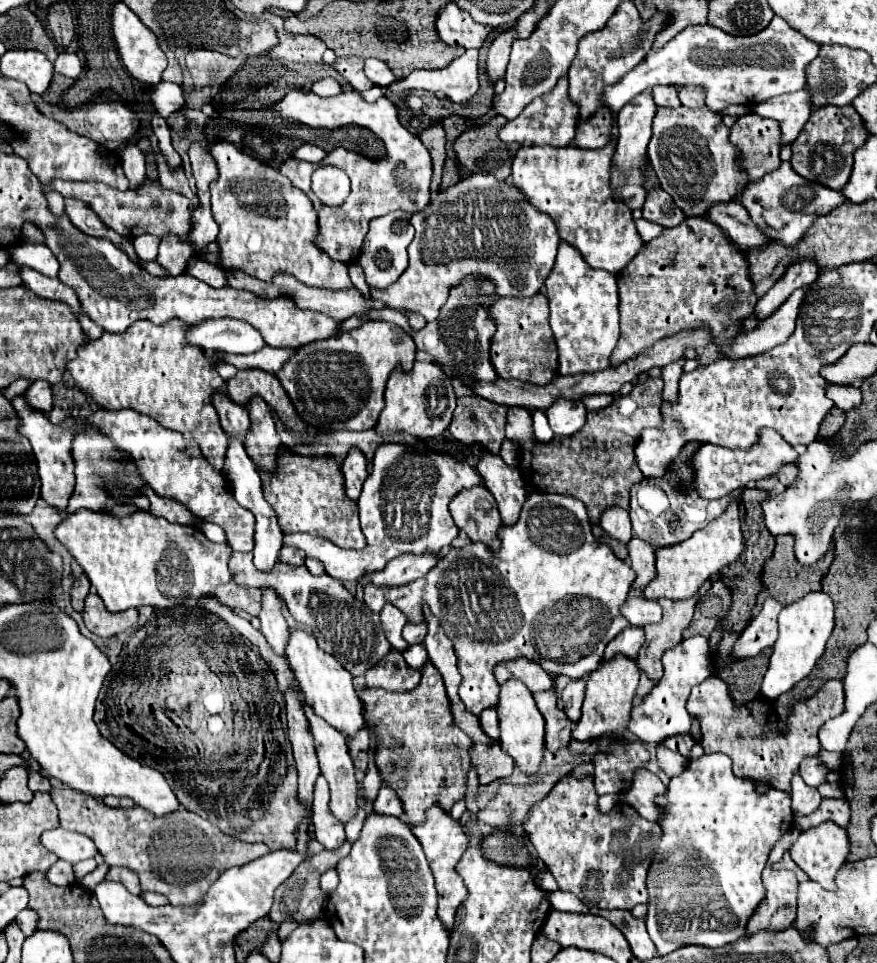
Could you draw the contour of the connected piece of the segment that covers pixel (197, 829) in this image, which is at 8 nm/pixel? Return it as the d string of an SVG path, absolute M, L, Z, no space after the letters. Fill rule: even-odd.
M72 788L52 790L60 810L60 826L90 836L110 866L124 866L140 876L142 892L164 894L172 906L190 906L202 900L218 876L234 866L244 866L270 848L262 842L248 844L220 832L198 814L180 808L170 816L150 816L144 808L110 808L102 800L74 792Z

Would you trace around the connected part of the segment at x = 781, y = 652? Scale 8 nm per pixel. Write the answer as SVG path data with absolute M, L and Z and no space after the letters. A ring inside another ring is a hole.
M823 591L810 592L802 600L782 608L778 616L780 636L772 646L770 664L762 682L762 696L776 700L780 694L788 692L794 684L806 678L816 666L818 658L822 658L824 646L832 634L832 628L834 628L834 604L830 596Z

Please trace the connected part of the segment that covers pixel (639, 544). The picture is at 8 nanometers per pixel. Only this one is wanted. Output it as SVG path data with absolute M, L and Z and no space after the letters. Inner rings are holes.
M634 536L628 542L628 550L630 550L630 566L636 572L634 588L642 590L656 576L656 568L654 568L654 560L656 560L654 558L654 548L650 544L646 544L644 540L640 540L640 538Z

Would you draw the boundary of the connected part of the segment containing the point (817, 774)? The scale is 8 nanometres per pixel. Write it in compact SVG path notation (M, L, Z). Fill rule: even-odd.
M816 756L814 758L804 758L802 764L800 764L800 776L804 778L806 784L810 784L814 788L824 782L826 774L828 774L828 768L820 766L820 762L818 762Z

